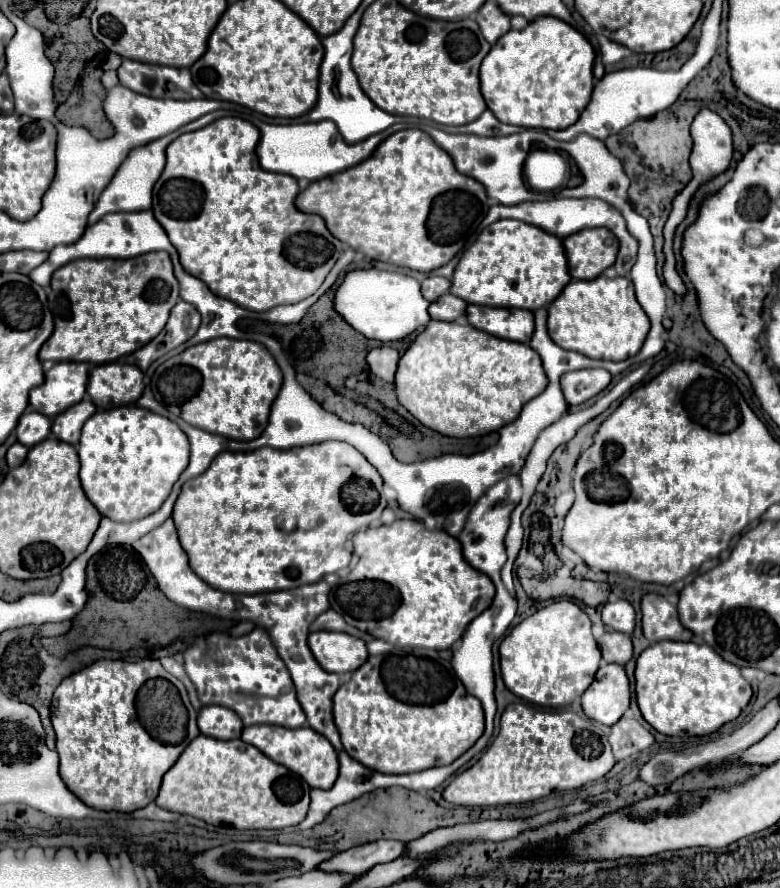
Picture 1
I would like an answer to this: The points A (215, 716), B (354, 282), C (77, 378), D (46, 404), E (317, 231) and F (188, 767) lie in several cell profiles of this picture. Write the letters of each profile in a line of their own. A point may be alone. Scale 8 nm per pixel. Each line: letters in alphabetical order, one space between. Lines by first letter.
A
B
C D
E
F

